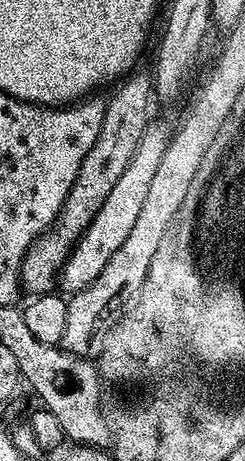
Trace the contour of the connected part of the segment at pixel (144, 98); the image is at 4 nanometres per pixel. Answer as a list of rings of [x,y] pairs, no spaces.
[[[133,71],[115,89],[117,92],[112,97],[107,97],[98,142],[90,146],[90,154],[84,159],[79,176],[62,210],[56,216],[56,222],[32,244],[23,259],[20,271],[21,287],[27,293],[32,292],[31,295],[43,295],[53,289],[51,287],[56,284],[72,249],[90,226],[92,219],[100,213],[100,207],[106,202],[110,190],[114,190],[118,178],[122,178],[126,166],[130,166],[138,150],[138,142],[142,142],[142,134],[146,134],[148,125],[153,123],[154,80],[149,73],[147,76],[140,71]]]

